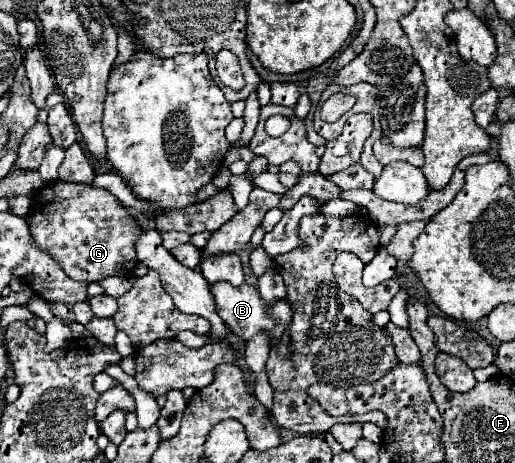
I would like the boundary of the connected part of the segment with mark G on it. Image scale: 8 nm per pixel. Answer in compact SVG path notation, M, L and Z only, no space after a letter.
M60 180L48 182L40 188L38 196L34 192L26 222L36 246L48 252L72 280L90 284L108 276L134 276L134 244L140 232L126 206L122 206L108 190L98 186L66 184Z

